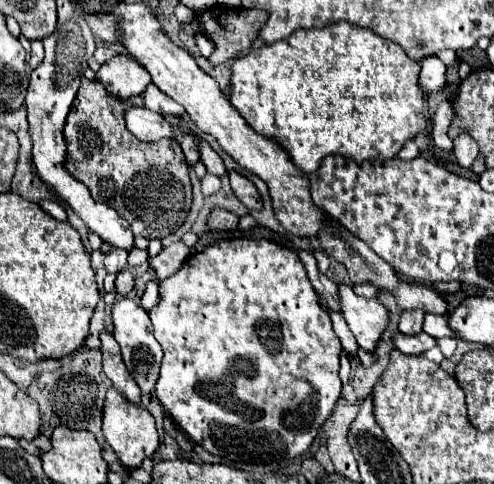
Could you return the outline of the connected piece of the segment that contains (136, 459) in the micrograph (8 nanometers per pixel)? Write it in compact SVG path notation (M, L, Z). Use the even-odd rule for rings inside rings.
M108 389L106 401L104 401L104 411L102 411L102 431L106 437L106 443L114 449L118 455L118 461L126 467L138 467L144 459L152 457L152 453L158 449L158 431L156 431L156 421L154 417L144 409L134 403L130 403L118 389Z

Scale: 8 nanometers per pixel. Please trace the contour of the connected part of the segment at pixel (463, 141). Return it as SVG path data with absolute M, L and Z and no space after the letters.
M460 135L460 137L454 139L454 153L456 153L458 163L462 167L470 169L472 163L474 163L474 159L478 157L478 145L476 145L476 141L472 137Z

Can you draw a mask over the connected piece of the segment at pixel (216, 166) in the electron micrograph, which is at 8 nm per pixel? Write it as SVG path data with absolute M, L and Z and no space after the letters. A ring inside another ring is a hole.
M200 139L200 143L202 143L202 145L200 145L200 155L202 155L202 161L204 161L206 169L208 169L210 173L218 175L218 177L226 175L228 171L226 171L226 167L224 167L222 159L212 151L212 147L210 147L206 141L202 141L202 139Z

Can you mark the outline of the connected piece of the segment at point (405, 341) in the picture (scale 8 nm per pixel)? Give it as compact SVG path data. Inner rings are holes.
M396 333L394 335L394 345L396 349L400 349L406 355L422 355L424 351L432 349L436 345L434 337L430 337L428 333L418 333L418 335L404 335L404 333Z

